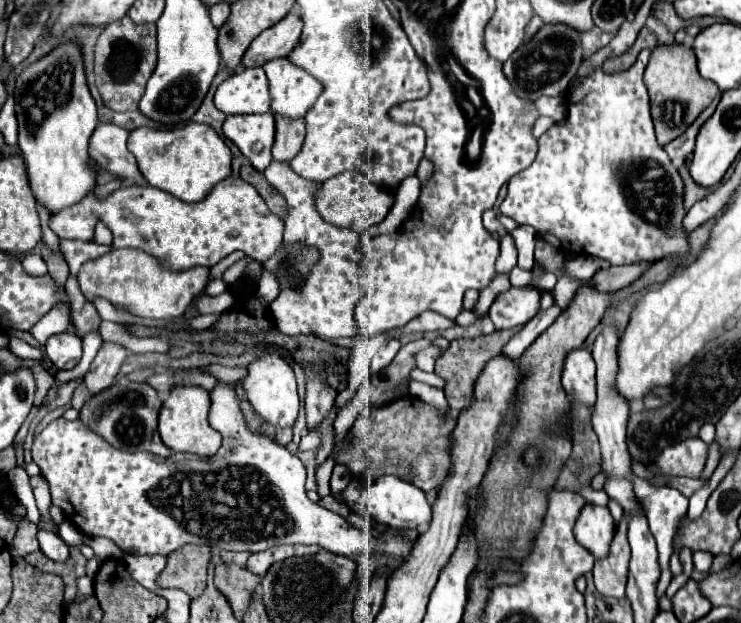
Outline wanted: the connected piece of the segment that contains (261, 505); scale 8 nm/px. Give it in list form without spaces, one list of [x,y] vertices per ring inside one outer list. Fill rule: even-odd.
[[[216,382],[216,386],[210,390],[210,414],[208,414],[208,422],[212,428],[222,434],[222,446],[218,450],[216,456],[212,458],[198,458],[194,454],[172,454],[170,458],[160,458],[152,452],[126,452],[126,450],[118,450],[118,448],[112,448],[104,438],[100,438],[96,432],[92,432],[88,426],[84,426],[80,420],[74,420],[74,422],[68,422],[64,418],[58,418],[54,422],[50,422],[38,436],[34,436],[34,444],[32,444],[32,460],[38,464],[40,468],[40,474],[46,478],[46,482],[50,484],[50,492],[52,492],[52,504],[56,504],[62,512],[64,512],[64,518],[68,522],[72,522],[84,536],[104,536],[104,538],[110,538],[120,550],[126,550],[126,552],[134,552],[134,554],[162,554],[162,556],[168,556],[170,552],[178,550],[180,546],[184,544],[206,544],[206,546],[218,546],[218,548],[224,548],[224,550],[234,550],[234,552],[262,552],[262,550],[268,550],[272,546],[280,546],[280,544],[316,544],[324,550],[330,550],[334,554],[340,554],[340,556],[348,556],[348,558],[356,558],[364,552],[384,552],[384,554],[392,554],[392,556],[400,556],[400,558],[406,558],[410,554],[410,548],[414,544],[414,540],[410,542],[404,542],[394,530],[388,530],[380,540],[376,538],[366,538],[358,528],[350,526],[342,516],[322,508],[320,504],[314,504],[308,496],[306,496],[306,490],[304,490],[304,482],[306,482],[306,470],[300,462],[300,458],[292,452],[288,452],[284,446],[276,444],[276,440],[268,434],[262,434],[262,432],[256,432],[256,430],[250,430],[246,426],[246,420],[242,416],[242,410],[240,410],[240,398],[236,394],[236,388],[232,384],[224,384],[224,382]]]

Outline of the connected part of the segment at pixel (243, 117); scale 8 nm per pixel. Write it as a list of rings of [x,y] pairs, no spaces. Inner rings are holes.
[[[236,114],[228,116],[222,130],[228,140],[232,140],[238,150],[250,160],[250,164],[264,172],[272,162],[272,144],[274,144],[274,116],[268,114]]]

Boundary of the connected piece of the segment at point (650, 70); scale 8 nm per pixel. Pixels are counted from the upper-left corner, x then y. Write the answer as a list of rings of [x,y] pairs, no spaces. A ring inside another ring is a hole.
[[[676,44],[654,48],[652,58],[644,72],[644,84],[648,88],[650,108],[652,108],[650,112],[652,112],[652,120],[656,126],[656,138],[660,146],[684,134],[686,128],[700,116],[704,108],[710,106],[710,102],[720,92],[716,84],[712,84],[710,80],[704,80],[698,74],[694,52],[690,48],[676,46]]]

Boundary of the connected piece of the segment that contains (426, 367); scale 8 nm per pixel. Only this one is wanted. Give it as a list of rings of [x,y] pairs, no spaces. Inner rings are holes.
[[[428,346],[428,348],[424,348],[424,350],[420,350],[420,352],[416,354],[416,366],[418,366],[420,370],[424,370],[424,372],[434,372],[434,362],[436,362],[438,356],[440,356],[438,348]]]

